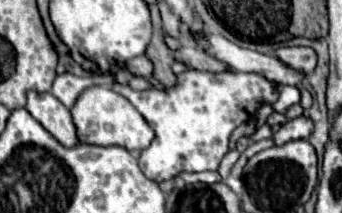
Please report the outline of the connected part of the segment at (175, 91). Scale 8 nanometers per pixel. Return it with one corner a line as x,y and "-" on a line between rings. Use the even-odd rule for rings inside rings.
188,68
182,74
176,74
176,84
170,88
150,88
144,92
122,92
124,98
130,100
130,104
144,116
144,120
154,128
156,138
150,142
148,148
140,152
140,170
154,182
170,180
178,176
180,172
206,172
206,170
218,170
218,164
222,156
228,152
228,142
230,134
234,132
236,126
242,122
248,122
250,118
256,116
258,108
266,104
274,104
278,98
276,84
266,80
264,76
258,74
244,74
244,72
222,72
222,74
212,74
212,72
202,72
202,70
192,70

